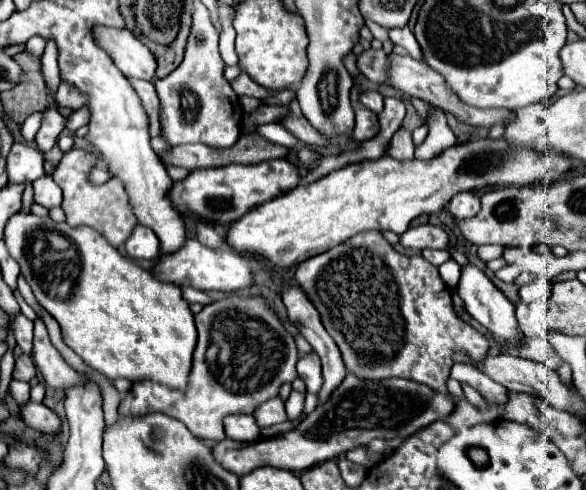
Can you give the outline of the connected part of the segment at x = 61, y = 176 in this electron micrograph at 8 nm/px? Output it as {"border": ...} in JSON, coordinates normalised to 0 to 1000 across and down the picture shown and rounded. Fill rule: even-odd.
{"border":[[[125,302],[108,314],[104,331],[94,339],[87,359],[108,388],[108,429],[114,441],[114,457],[125,465],[152,461],[166,469],[189,502],[203,502],[227,469],[227,457],[234,457],[234,445],[227,441],[213,400],[213,384],[200,363],[189,363],[176,380],[162,380],[152,371],[148,359],[152,359],[152,347],[159,343],[159,331],[162,331],[159,314]]]}

